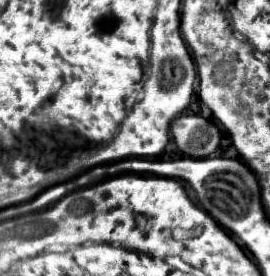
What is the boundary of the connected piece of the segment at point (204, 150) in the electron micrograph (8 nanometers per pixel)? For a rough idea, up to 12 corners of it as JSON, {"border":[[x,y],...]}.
{"border":[[201,116],[171,122],[177,148],[203,158],[219,146],[219,130]]}

